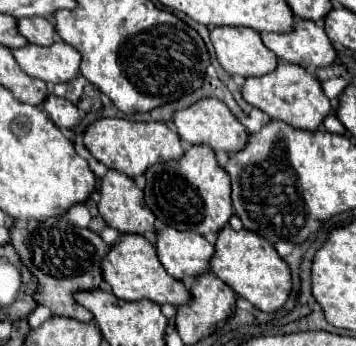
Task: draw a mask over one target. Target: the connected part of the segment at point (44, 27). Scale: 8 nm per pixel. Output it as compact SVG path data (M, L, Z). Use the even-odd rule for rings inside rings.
M24 17L18 19L18 31L20 35L24 35L30 43L34 45L50 45L54 41L54 27L52 21L48 21L46 17Z

